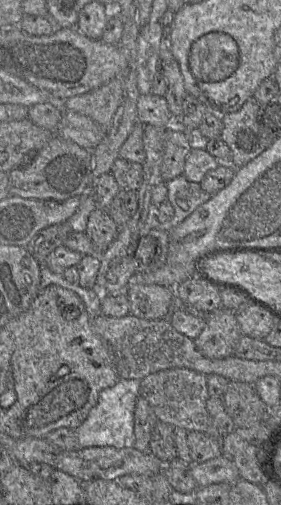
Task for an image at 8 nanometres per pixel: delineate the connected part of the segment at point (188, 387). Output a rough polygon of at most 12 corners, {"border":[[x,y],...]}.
{"border":[[161,370],[139,396],[158,421],[221,439],[206,375]]}

